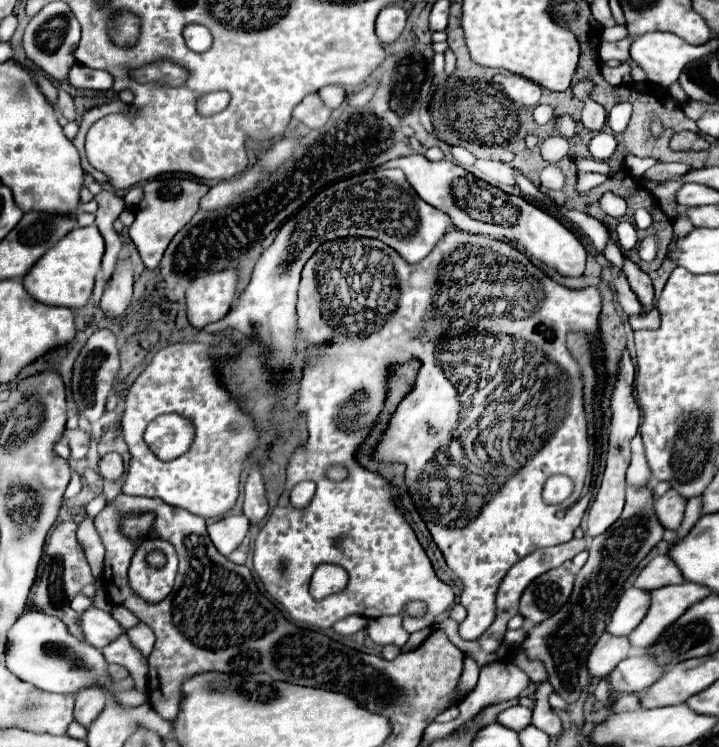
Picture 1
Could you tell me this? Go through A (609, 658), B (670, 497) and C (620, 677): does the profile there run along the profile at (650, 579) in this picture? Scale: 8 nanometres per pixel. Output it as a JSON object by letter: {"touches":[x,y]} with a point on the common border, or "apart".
{"A":"apart","B":"apart","C":"apart"}

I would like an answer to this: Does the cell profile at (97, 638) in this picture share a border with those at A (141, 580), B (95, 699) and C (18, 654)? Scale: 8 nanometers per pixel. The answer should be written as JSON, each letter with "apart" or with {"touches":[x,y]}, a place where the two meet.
{"A":"apart","B":"apart","C":{"touches":[92,645]}}

